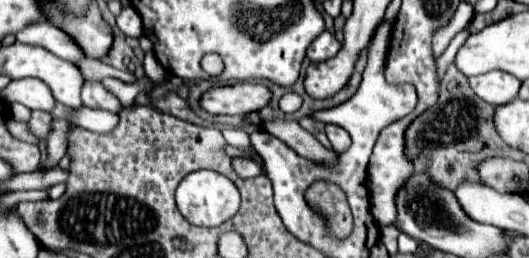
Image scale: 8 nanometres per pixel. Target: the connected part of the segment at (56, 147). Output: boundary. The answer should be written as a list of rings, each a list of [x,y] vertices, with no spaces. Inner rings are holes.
[[[54,120],[54,130],[52,134],[46,138],[48,142],[48,162],[40,168],[52,168],[60,162],[60,158],[66,154],[66,140],[64,140],[64,132],[68,128],[66,120]]]

